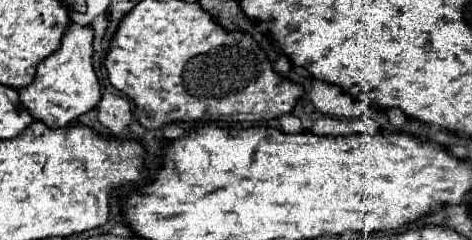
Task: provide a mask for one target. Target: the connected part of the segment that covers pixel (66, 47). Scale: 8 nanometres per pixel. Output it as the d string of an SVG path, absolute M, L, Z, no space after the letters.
M72 24L62 38L62 46L38 64L36 80L20 90L22 104L36 120L46 122L48 126L66 126L100 102L102 86L92 66L92 40L94 30L90 26Z

